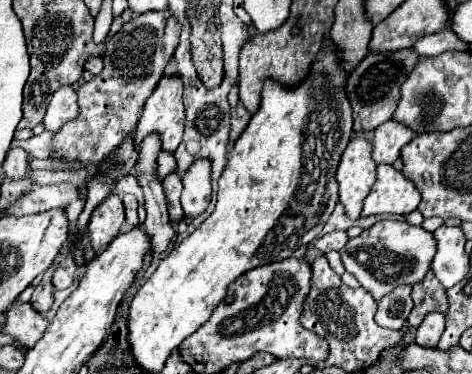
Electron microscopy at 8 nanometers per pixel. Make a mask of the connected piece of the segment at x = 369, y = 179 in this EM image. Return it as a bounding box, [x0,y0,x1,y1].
[338,138,376,220]

